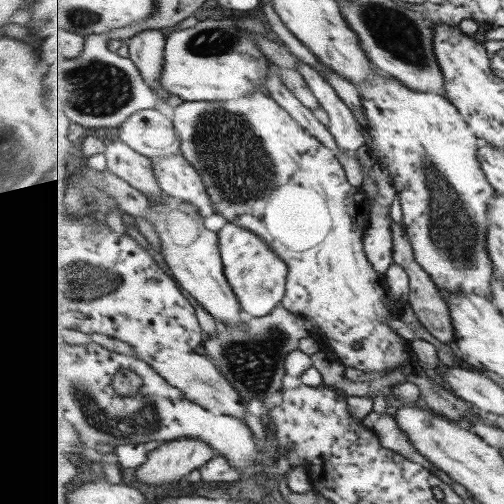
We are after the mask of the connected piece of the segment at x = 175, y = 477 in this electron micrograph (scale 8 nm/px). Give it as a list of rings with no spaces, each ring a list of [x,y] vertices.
[[[180,438],[169,442],[162,442],[156,449],[153,449],[148,456],[147,462],[135,470],[137,478],[147,484],[173,484],[191,474],[193,470],[199,470],[206,465],[212,458],[215,458],[215,449],[207,442],[198,438]]]

